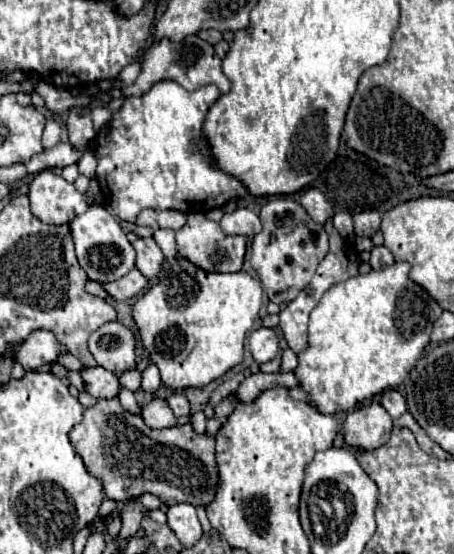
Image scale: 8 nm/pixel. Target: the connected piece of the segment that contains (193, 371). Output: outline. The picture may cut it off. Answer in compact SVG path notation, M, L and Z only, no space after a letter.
M178 257L164 267L158 281L134 303L132 317L144 349L152 363L160 369L162 387L170 391L186 391L206 387L244 361L244 339L258 317L260 305L262 287L246 271L208 273L192 265L188 259Z

